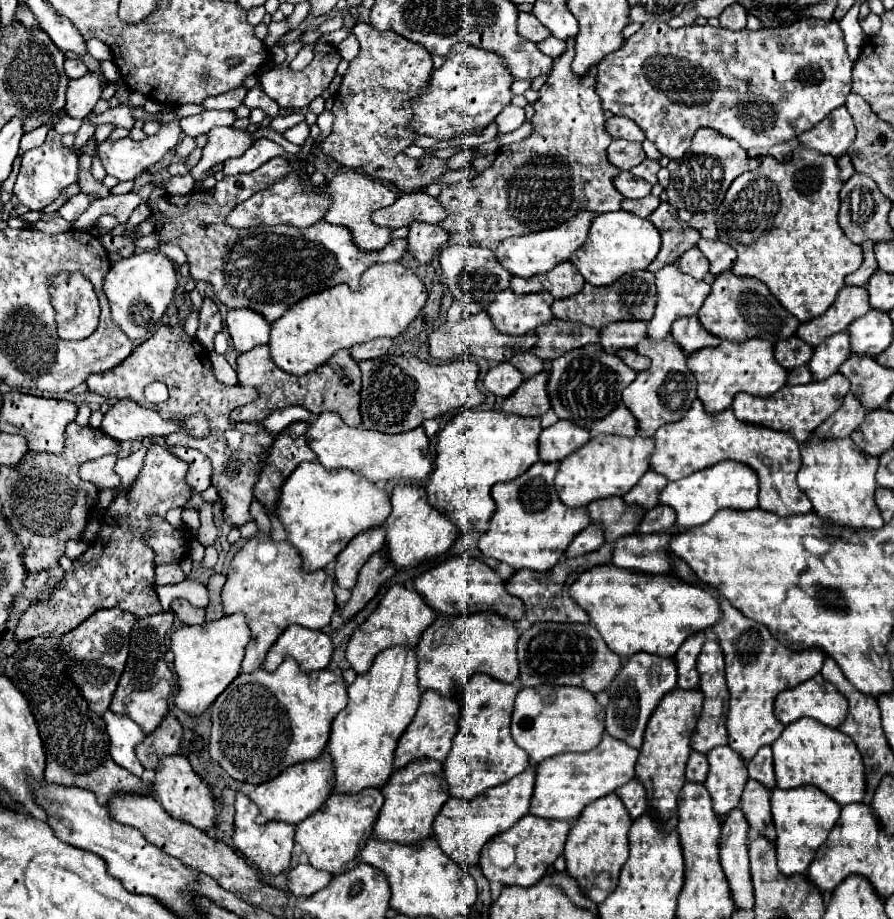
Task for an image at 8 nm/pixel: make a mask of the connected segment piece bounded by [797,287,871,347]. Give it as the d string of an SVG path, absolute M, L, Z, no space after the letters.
M843 287L827 313L811 319L809 323L801 323L797 337L807 345L817 347L819 343L823 343L823 339L845 331L851 321L863 317L869 309L871 307L867 305L867 291L863 287Z

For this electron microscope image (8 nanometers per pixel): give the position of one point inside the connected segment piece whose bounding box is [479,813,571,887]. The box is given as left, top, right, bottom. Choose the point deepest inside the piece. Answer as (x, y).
(538, 842)

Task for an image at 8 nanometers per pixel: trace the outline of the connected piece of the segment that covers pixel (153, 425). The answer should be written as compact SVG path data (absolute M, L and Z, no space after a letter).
M119 399L105 415L101 429L119 441L143 439L143 437L165 437L173 433L173 425L163 421L157 411L145 409L131 399Z

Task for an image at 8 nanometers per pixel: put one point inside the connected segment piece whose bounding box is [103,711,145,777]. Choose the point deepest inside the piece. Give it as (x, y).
(124, 734)

